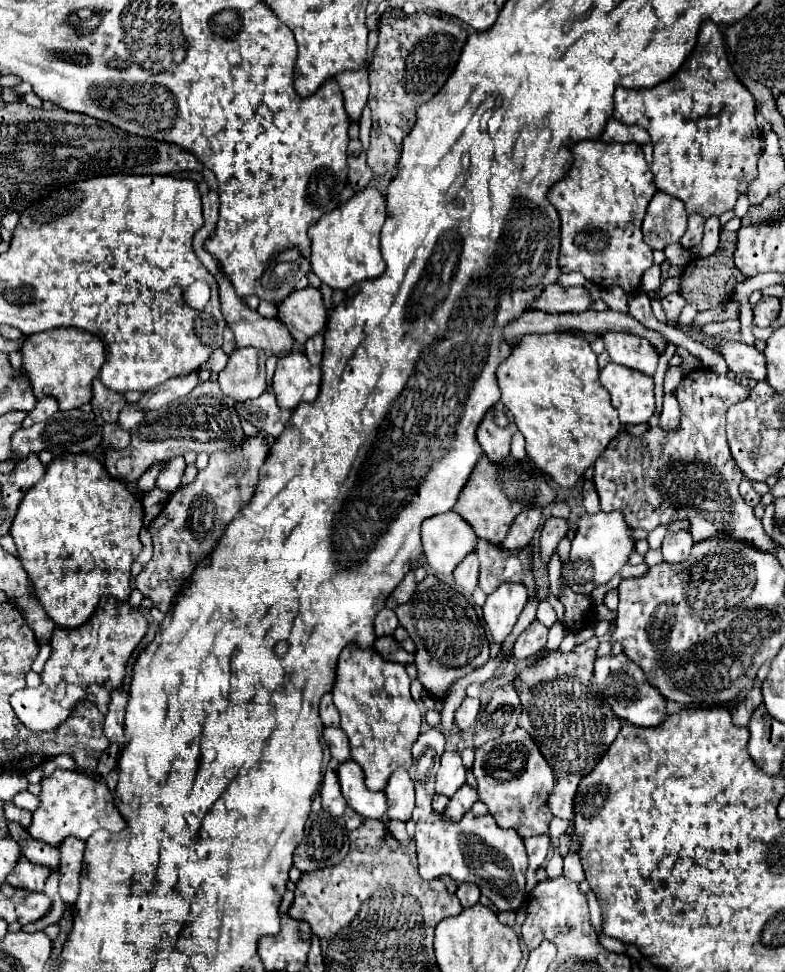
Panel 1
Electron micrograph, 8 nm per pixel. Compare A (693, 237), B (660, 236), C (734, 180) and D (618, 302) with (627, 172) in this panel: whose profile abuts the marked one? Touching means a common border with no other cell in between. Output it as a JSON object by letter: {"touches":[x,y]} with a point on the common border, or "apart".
{"A":"apart","B":{"touches":[642,223]},"C":{"touches":[652,178]},"D":{"touches":[616,286]}}

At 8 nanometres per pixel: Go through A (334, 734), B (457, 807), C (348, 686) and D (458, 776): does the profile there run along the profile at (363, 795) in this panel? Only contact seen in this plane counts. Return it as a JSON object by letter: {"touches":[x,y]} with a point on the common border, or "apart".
{"A":{"touches":[344,761]},"B":"apart","C":{"touches":[363,777]},"D":"apart"}

